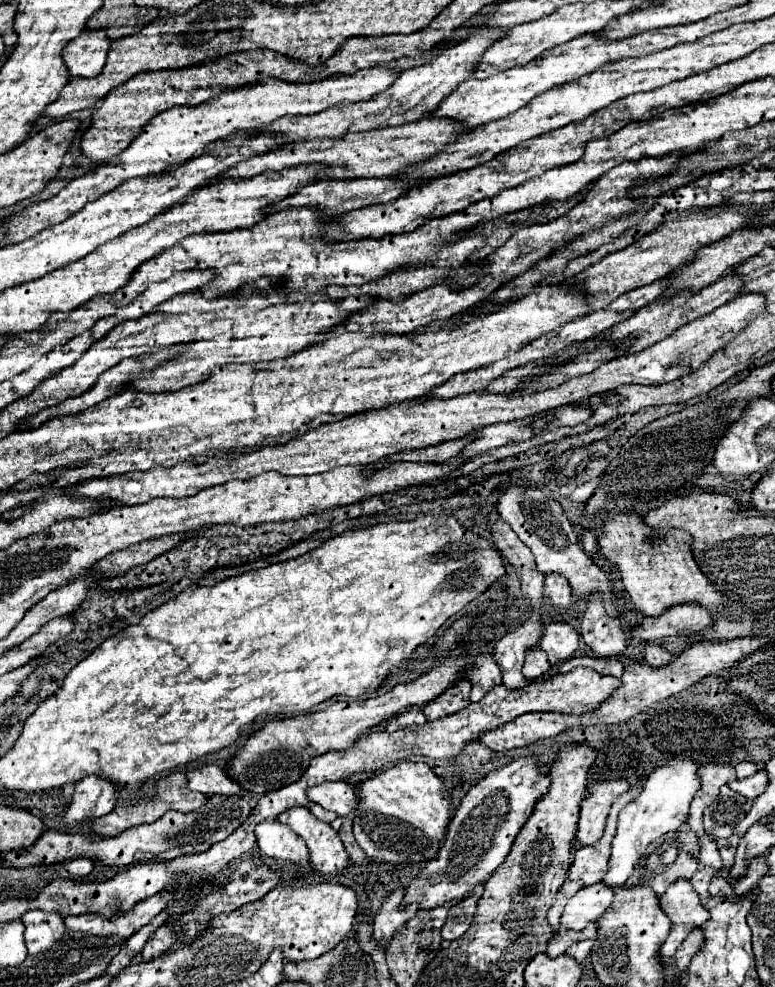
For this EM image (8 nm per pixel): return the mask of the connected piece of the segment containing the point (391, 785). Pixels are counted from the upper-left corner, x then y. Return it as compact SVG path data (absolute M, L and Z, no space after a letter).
M409 760L399 762L355 784L355 792L359 794L359 804L355 808L355 818L353 818L353 836L367 856L389 864L405 864L405 862L417 864L435 858L435 852L439 850L439 844L447 832L451 798L443 782L433 774L433 770L425 762L409 762Z

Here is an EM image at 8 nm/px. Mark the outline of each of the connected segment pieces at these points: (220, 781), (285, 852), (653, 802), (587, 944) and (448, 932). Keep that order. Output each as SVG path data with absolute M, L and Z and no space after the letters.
M201 766L187 772L187 786L201 794L237 794L241 788L219 766Z
M263 820L255 826L255 838L259 850L263 850L271 858L289 860L301 866L309 862L309 850L305 842L279 820Z
M683 756L671 758L671 762L667 762L665 766L659 766L647 778L643 792L619 812L619 826L617 826L617 834L613 838L609 870L603 878L605 886L615 888L615 886L623 884L631 876L631 872L633 872L637 860L641 858L641 854L645 852L645 848L659 836L663 836L667 832L675 832L687 820L689 802L693 800L695 792L701 786L701 778L699 778L697 770L699 770L699 764L691 758L683 758Z
M581 940L581 942L575 942L567 948L567 954L571 954L577 962L583 962L589 952L591 952L591 946L593 946L593 940Z
M473 894L449 910L449 918L441 930L443 940L455 940L469 928L477 908L477 900L479 900L479 894Z

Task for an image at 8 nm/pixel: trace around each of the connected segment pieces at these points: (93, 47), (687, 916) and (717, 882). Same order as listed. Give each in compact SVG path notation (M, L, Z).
M85 30L79 38L75 38L63 50L63 62L73 78L95 78L101 74L107 52L109 40L103 30Z
M685 878L673 882L665 890L665 894L659 896L659 906L673 924L701 926L703 922L707 922L707 910L703 908L691 882Z
M731 867L722 869L714 875L708 892L712 896L727 896L732 902L738 902L741 897L733 892L733 889L726 880L730 869Z

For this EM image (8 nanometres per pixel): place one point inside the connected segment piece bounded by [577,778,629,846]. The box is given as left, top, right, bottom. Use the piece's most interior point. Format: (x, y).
(596, 805)

